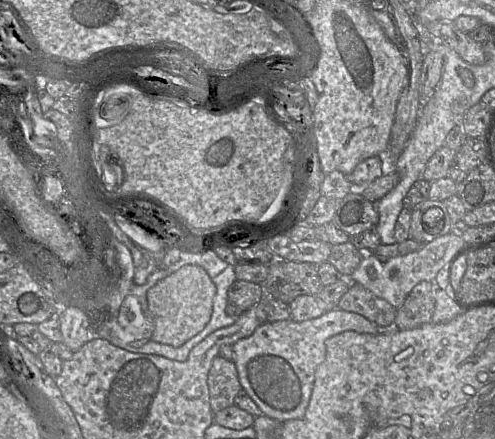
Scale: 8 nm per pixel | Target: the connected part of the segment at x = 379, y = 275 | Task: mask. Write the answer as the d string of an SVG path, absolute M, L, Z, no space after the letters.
M460 227L423 244L420 250L397 257L377 257L374 253L364 253L359 266L351 274L351 283L359 283L376 296L385 299L396 309L400 308L413 287L421 281L433 282L440 269L453 261L465 245Z

